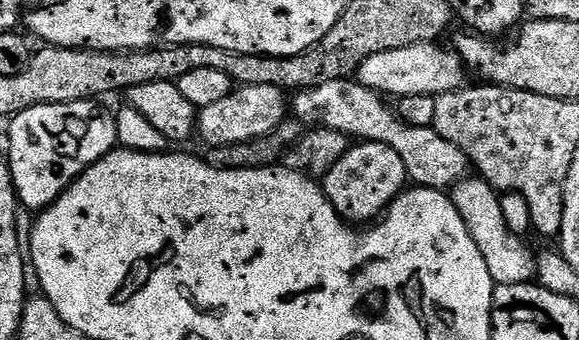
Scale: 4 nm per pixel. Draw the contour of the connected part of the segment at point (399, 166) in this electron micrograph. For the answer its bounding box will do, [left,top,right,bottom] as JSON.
[322,141,408,223]

